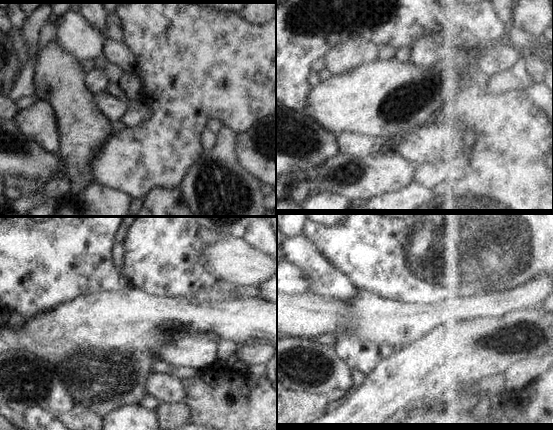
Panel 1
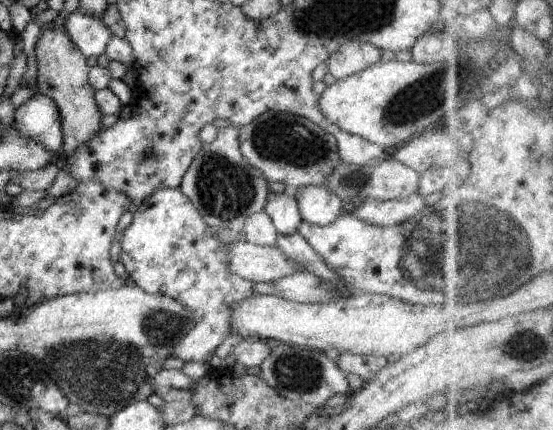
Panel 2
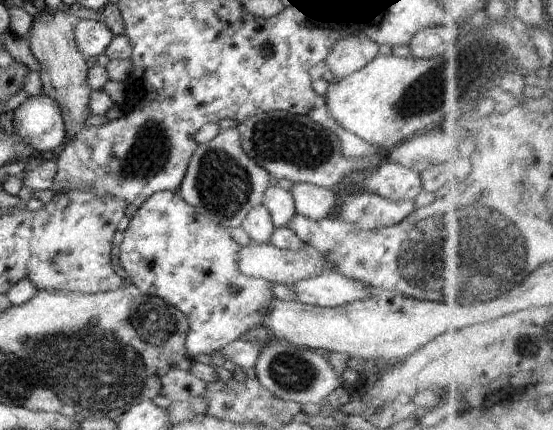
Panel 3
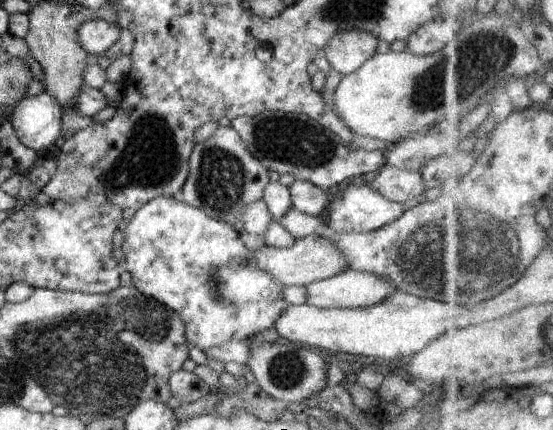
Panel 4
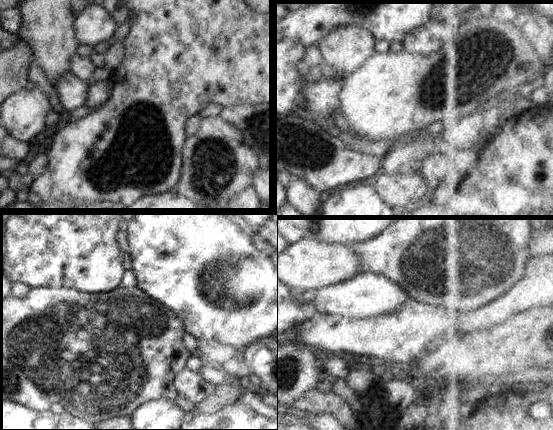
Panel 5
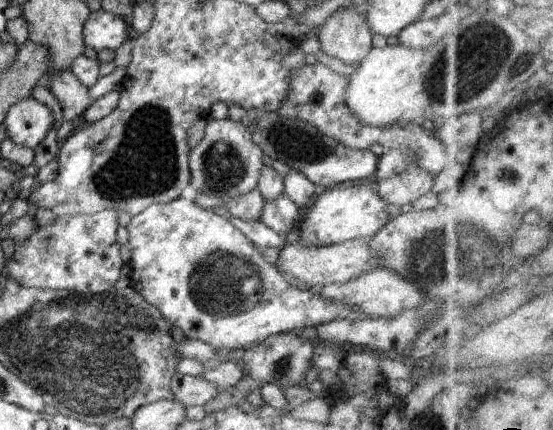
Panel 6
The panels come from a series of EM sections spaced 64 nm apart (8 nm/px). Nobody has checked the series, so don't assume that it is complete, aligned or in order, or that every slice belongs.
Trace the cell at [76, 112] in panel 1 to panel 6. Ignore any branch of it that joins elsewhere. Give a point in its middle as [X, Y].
[57, 22]

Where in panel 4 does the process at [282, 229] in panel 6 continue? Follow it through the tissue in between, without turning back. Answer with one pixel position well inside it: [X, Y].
[482, 238]

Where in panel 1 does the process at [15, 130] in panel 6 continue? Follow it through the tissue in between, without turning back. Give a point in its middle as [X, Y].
[39, 122]

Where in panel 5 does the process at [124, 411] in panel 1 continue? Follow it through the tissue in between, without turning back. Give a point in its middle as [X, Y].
[158, 420]

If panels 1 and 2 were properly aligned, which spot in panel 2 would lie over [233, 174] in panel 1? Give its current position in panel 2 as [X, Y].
[235, 170]

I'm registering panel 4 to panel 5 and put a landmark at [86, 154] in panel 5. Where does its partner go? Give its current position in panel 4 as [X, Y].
[94, 161]

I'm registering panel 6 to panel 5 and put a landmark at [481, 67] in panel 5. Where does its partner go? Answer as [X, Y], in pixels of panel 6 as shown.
[482, 64]

